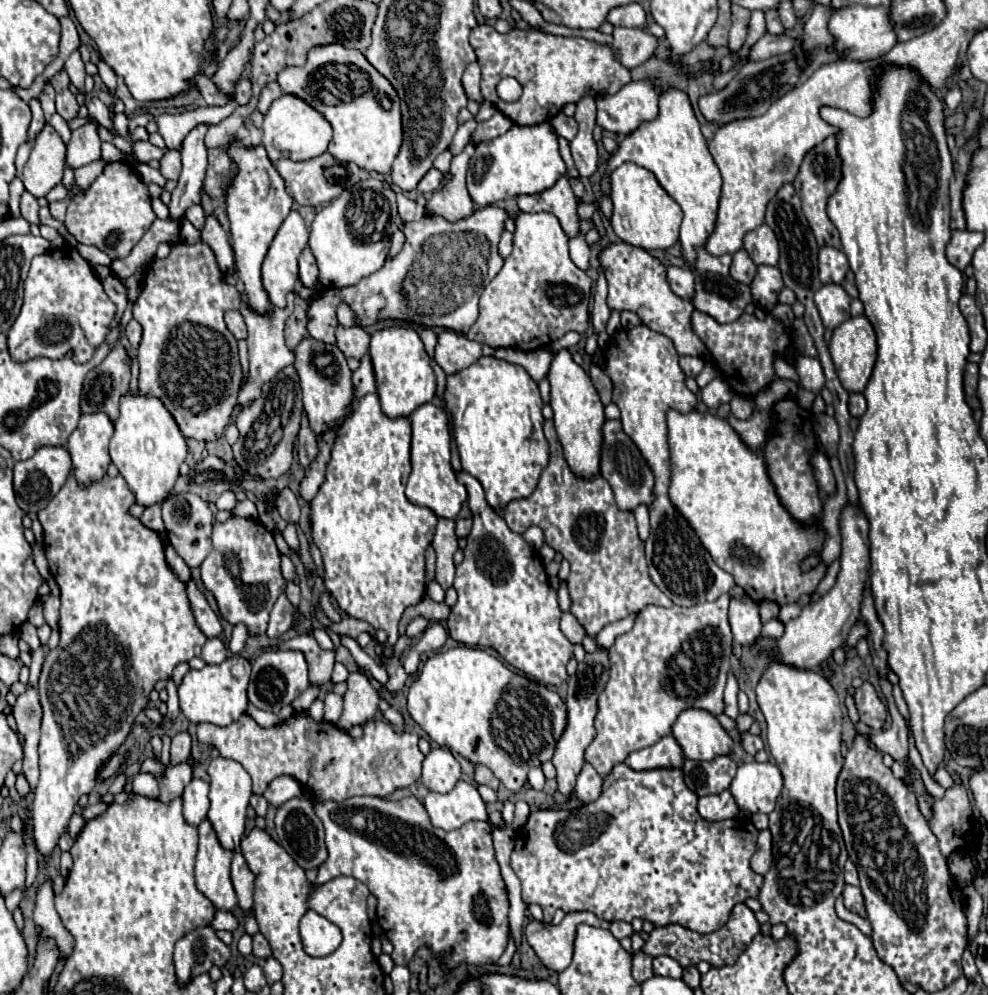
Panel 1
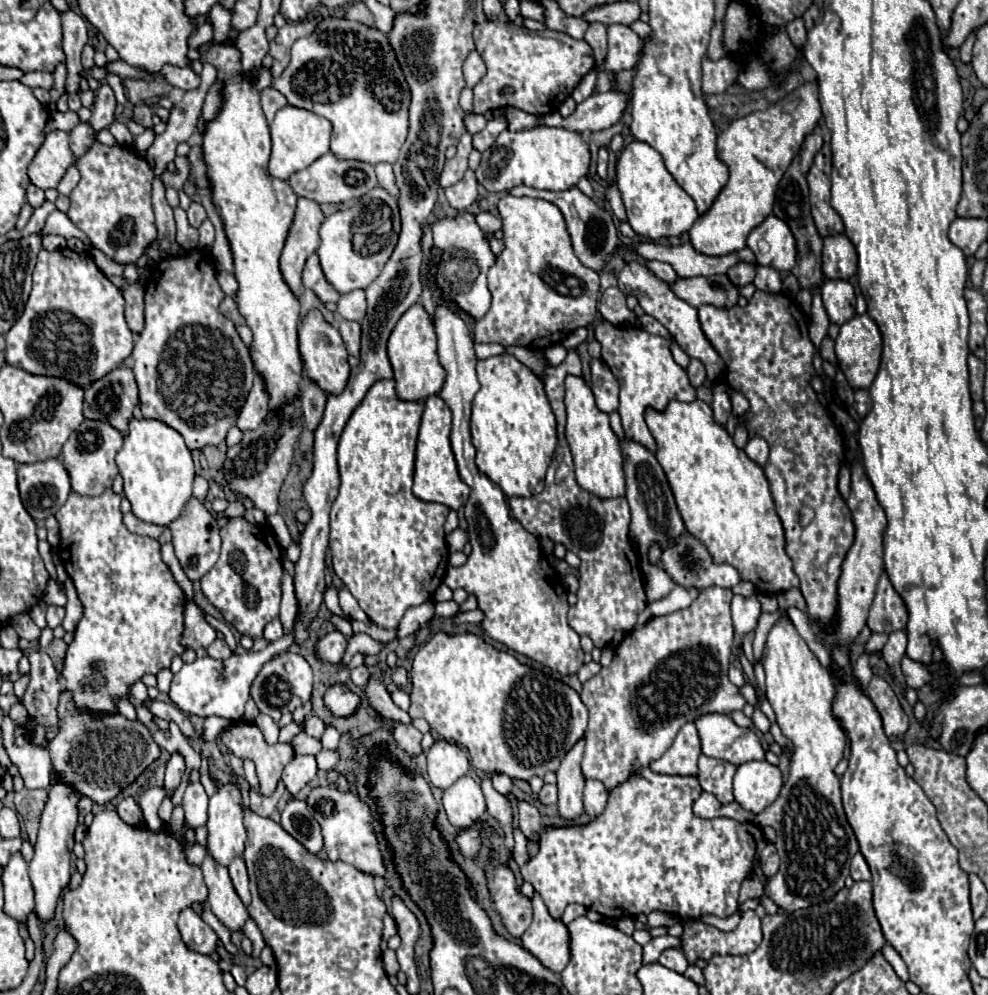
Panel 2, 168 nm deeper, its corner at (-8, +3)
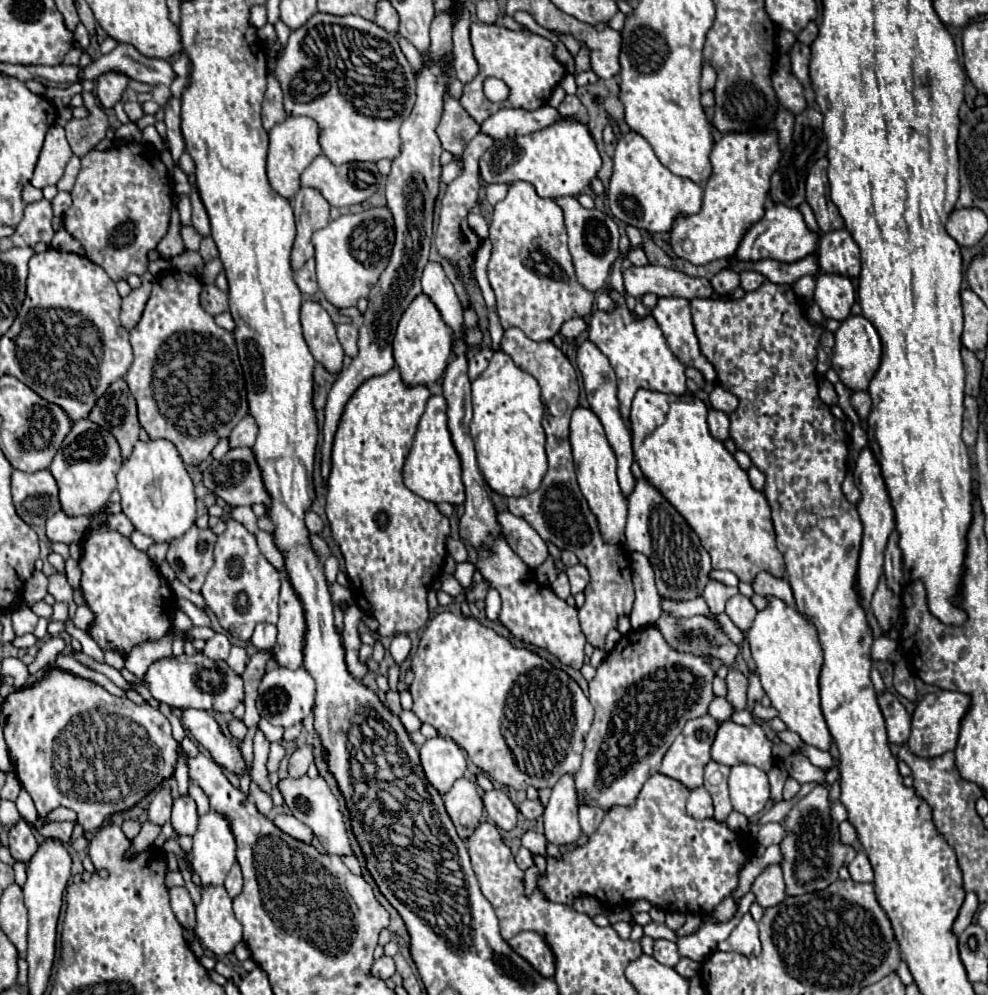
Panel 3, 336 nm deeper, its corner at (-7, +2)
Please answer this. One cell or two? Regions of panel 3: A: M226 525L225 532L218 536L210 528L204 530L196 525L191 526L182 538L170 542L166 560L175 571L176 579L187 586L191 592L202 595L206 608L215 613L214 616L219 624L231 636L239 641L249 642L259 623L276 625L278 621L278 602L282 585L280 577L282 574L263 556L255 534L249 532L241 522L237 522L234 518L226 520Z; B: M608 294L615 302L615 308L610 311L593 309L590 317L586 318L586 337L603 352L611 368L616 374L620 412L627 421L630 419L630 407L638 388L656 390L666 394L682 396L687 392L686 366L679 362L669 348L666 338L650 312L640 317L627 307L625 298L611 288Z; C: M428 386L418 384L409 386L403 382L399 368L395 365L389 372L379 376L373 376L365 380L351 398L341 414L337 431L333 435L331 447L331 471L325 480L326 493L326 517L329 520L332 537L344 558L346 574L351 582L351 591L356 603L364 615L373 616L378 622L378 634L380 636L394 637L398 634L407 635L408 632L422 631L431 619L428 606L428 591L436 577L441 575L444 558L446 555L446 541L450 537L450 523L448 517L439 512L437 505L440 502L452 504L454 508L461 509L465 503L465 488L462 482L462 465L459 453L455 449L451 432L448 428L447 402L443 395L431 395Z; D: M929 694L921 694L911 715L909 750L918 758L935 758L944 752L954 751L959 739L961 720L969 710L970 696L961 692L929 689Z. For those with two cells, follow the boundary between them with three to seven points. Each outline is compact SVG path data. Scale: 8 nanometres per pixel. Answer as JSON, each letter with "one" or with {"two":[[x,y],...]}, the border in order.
{"A":{"two":[[217,536],[212,550],[212,564],[200,587],[200,592]]},"B":"one","C":{"two":[[431,395],[418,420],[401,473],[403,482],[412,491],[436,505]]},"D":"one"}

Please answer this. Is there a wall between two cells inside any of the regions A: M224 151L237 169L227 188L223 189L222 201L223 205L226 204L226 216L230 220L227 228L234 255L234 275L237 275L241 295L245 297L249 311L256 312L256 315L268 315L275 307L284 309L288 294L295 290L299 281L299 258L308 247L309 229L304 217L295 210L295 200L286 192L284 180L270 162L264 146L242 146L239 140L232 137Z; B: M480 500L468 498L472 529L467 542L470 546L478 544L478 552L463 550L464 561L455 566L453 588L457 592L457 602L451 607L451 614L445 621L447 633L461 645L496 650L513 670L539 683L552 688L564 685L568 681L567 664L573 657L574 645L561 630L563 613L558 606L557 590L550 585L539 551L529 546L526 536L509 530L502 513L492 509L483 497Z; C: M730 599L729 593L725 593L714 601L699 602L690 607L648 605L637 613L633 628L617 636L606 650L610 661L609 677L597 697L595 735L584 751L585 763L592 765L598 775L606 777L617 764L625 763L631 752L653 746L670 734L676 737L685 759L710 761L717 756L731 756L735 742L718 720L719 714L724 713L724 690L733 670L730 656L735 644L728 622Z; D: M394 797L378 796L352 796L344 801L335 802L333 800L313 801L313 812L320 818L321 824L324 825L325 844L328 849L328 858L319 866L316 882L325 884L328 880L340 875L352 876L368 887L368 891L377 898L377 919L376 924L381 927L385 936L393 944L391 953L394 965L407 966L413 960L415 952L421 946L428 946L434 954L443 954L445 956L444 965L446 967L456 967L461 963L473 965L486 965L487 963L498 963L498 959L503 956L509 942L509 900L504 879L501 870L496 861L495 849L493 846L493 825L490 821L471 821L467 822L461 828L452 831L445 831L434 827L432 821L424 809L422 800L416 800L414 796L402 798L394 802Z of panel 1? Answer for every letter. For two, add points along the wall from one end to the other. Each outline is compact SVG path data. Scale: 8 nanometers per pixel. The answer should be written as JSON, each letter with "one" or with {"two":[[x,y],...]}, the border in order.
{"A":{"two":[[293,207],[277,228],[260,266],[263,288],[267,293],[268,299],[275,306]]},"B":"one","C":{"two":[[717,717],[707,710],[688,707],[672,724],[671,733]]},"D":"one"}

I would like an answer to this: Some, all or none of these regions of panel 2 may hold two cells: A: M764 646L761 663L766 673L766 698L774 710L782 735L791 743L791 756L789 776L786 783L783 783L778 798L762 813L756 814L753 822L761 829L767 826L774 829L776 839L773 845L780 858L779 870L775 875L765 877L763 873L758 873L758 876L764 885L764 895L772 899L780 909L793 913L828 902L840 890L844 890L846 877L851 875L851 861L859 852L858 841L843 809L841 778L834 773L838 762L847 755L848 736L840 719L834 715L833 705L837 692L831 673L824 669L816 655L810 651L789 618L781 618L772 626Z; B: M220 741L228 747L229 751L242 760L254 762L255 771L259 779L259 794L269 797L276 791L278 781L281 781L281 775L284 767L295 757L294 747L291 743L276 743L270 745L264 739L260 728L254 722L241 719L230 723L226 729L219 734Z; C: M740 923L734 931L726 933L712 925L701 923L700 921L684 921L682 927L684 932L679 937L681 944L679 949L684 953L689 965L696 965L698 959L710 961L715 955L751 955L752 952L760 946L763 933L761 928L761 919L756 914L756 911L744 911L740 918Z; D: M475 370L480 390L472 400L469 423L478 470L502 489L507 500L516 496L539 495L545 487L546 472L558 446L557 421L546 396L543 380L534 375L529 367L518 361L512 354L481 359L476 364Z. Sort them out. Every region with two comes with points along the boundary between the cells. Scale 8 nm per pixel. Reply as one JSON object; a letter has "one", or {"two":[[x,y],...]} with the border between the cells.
{"A":"one","B":"one","C":"one","D":"one"}

